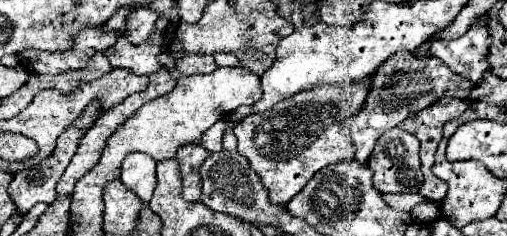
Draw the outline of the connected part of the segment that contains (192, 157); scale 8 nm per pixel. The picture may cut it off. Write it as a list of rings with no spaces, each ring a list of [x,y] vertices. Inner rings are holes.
[[[186,145],[176,153],[176,161],[180,163],[180,171],[184,177],[182,197],[186,201],[200,201],[202,185],[200,185],[200,167],[206,161],[210,151],[202,145]]]

